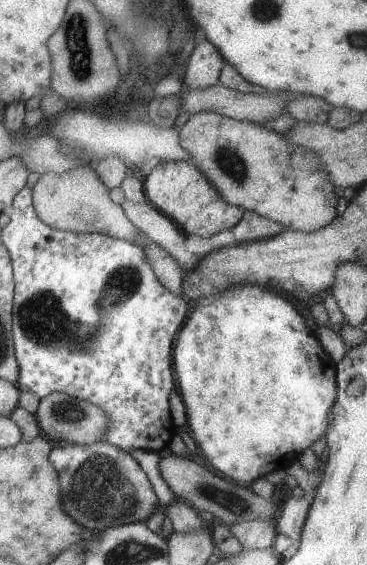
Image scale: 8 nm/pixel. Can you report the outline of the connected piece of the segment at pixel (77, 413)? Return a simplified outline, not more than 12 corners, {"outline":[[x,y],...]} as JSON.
{"outline":[[61,392],[39,399],[41,434],[92,444],[106,428],[103,410]]}

